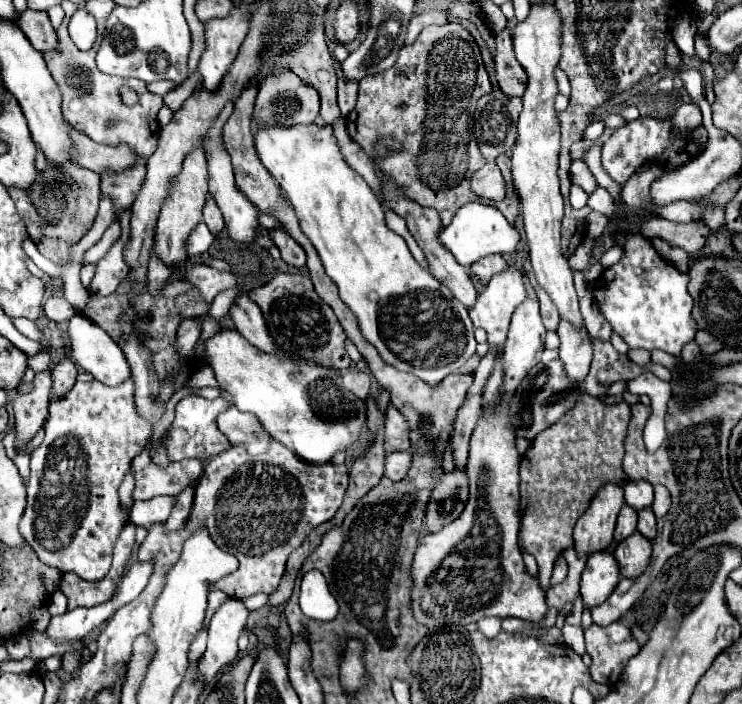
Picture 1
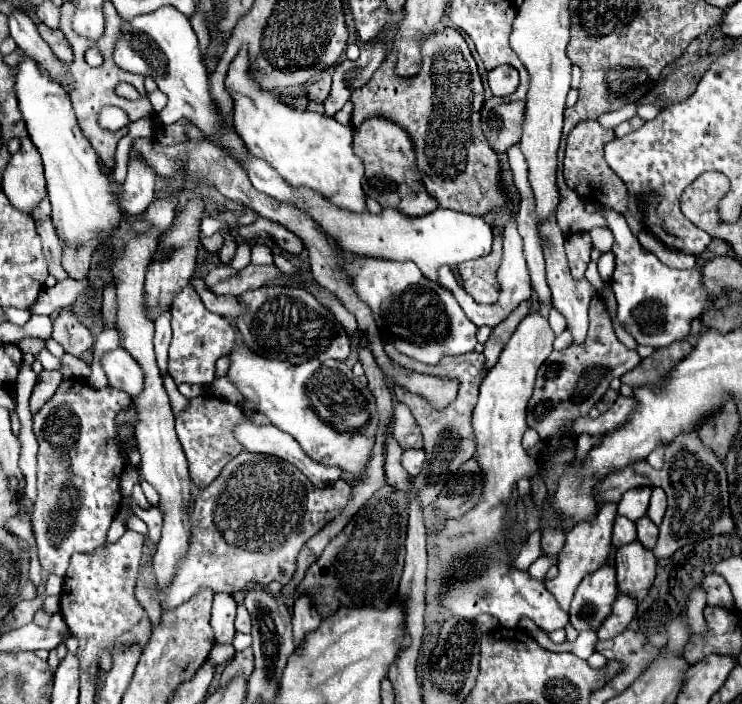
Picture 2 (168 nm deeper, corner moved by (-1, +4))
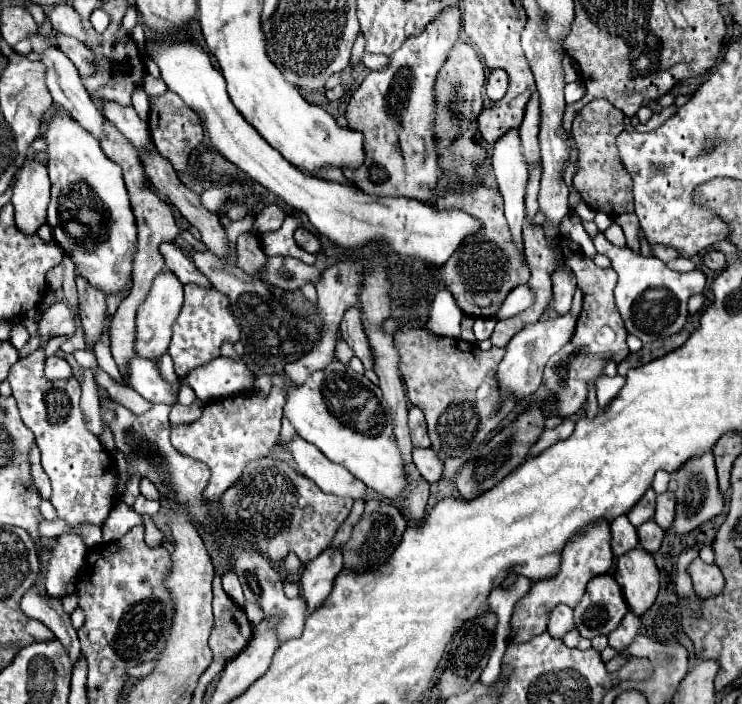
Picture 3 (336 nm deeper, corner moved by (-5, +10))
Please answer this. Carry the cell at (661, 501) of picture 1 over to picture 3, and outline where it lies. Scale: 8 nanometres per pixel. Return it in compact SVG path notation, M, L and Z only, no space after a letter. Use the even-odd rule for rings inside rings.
M663 492L663 494L657 494L657 510L655 510L655 522L667 530L673 522L673 516L675 516L675 494L673 492Z

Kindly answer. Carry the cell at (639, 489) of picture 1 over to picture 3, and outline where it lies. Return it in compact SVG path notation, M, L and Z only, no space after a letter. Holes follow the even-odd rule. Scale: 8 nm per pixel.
M649 488L643 494L643 498L627 512L627 518L629 518L629 522L633 526L639 526L639 524L643 524L643 522L647 522L647 520L653 518L653 514L655 514L655 496L657 496L655 490Z

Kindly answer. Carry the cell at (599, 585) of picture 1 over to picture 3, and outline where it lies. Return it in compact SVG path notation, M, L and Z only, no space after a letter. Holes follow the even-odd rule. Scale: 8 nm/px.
M599 574L599 578L593 578L587 584L587 594L583 594L579 606L575 606L575 628L583 638L595 638L601 634L609 634L615 630L621 622L621 618L627 614L627 604L625 598L619 590L619 584L611 574Z

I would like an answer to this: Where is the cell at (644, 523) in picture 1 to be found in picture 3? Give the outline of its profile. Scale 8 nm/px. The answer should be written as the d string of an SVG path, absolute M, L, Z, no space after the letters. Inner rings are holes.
M647 520L643 522L639 528L637 528L637 534L639 534L639 544L647 550L647 552L655 552L659 550L661 546L661 540L665 536L665 530L661 526L657 526L653 520Z

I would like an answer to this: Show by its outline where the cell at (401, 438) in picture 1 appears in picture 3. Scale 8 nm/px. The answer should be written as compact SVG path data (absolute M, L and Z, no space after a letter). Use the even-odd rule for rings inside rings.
M411 406L409 408L409 428L411 428L411 440L415 448L429 448L429 436L427 436L427 424L425 424L425 416L419 408Z

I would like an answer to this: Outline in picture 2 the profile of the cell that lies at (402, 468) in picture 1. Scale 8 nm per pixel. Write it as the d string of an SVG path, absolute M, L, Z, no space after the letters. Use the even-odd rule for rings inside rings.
M405 450L403 452L403 466L411 476L419 476L423 462L425 462L423 450Z

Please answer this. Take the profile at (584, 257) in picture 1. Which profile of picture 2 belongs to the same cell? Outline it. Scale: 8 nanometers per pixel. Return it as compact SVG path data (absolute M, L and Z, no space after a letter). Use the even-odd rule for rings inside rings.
M593 228L591 238L593 238L593 246L601 252L611 250L613 246L613 232L609 228Z

